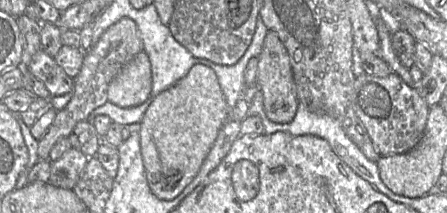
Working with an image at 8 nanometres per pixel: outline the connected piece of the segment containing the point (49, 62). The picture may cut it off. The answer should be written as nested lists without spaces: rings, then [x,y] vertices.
[[[42,49],[31,57],[27,70],[44,83],[52,97],[73,92],[74,79],[70,78],[57,65],[54,58],[47,55]]]

